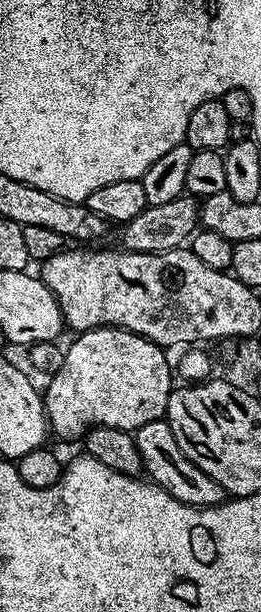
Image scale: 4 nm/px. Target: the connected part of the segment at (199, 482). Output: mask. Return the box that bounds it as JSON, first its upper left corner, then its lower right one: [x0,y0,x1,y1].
[135,418,227,508]

